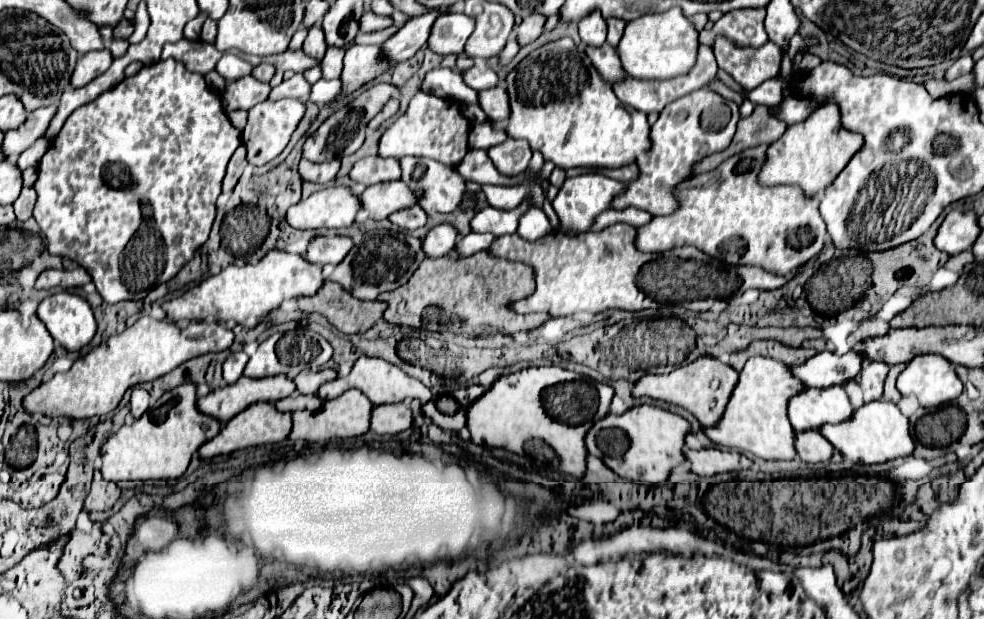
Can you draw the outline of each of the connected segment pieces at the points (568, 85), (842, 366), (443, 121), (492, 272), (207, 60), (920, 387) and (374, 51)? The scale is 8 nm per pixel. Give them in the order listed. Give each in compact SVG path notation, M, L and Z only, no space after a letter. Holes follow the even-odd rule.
M572 38L554 40L530 52L506 76L506 92L510 98L508 136L528 140L532 150L562 170L576 166L620 168L632 164L638 152L650 148L646 114L616 100L612 88Z
M850 350L844 356L822 352L810 358L808 362L794 366L792 372L806 386L830 388L830 386L844 386L846 382L854 380L860 374L864 362L866 362L864 354L854 352L854 350Z
M418 92L410 100L408 110L382 134L378 142L378 156L380 158L424 156L442 162L446 166L458 166L468 152L468 134L470 134L470 122L462 116L458 102Z
M478 252L468 258L426 258L414 272L412 280L396 290L382 292L378 300L388 304L384 320L390 324L420 328L424 312L425 322L445 322L449 319L450 322L456 322L462 318L474 330L482 328L486 332L516 334L524 330L534 330L546 322L540 320L540 316L520 316L510 308L512 302L522 300L524 296L530 296L534 292L534 276L536 274L532 272L532 268L528 268L528 264L500 260L488 252ZM428 307L433 309L424 311ZM443 310L450 314L447 316Z
M182 38L176 44L164 46L160 60L166 60L166 58L180 60L180 62L184 62L184 66L190 72L206 76L208 72L214 70L216 62L222 58L222 52L218 52L212 44L206 44L206 42L200 42L200 40L192 42L192 40Z
M936 354L916 356L906 366L906 370L898 376L898 384L896 386L898 386L902 396L916 396L920 406L926 406L926 408L934 408L934 406L940 406L940 404L954 402L962 394L962 380L954 372L952 362L942 358L942 356L936 356Z
M352 46L344 56L344 70L340 76L342 92L334 100L356 92L390 68L392 62L384 56L382 46Z

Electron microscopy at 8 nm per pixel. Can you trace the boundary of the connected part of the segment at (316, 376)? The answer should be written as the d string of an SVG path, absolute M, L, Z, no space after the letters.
M334 370L300 372L300 374L294 378L294 382L296 382L296 390L298 390L300 394L316 394L318 388L320 388L324 382L336 378L336 374L338 374L338 372L334 372Z

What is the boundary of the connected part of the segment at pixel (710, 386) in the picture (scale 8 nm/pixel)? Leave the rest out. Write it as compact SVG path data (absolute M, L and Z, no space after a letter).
M706 356L706 358L698 358L696 362L692 362L688 366L676 368L668 376L666 374L644 376L634 386L632 394L636 398L648 396L654 400L664 400L664 402L672 402L676 406L682 406L688 412L692 412L700 420L702 426L710 428L710 426L716 426L720 422L720 416L724 414L724 408L728 404L728 396L732 394L732 388L736 388L736 380L738 380L738 372L732 366L722 364L716 358Z

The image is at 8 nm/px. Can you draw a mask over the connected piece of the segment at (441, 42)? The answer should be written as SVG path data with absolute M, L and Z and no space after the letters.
M444 14L440 16L428 38L428 46L436 54L462 54L468 36L474 30L474 20L466 14Z

